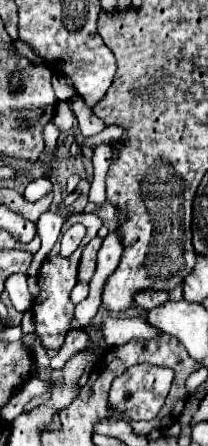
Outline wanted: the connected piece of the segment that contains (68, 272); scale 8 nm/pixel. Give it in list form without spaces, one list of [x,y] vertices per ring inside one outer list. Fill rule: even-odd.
[[[73,214],[73,216],[67,218],[67,224],[75,224],[75,222],[81,222],[87,228],[87,236],[79,244],[79,248],[69,258],[63,258],[59,254],[59,244],[55,244],[55,248],[49,252],[49,256],[45,258],[45,262],[43,262],[43,266],[41,266],[39,274],[37,274],[39,296],[33,302],[33,318],[35,318],[37,332],[43,336],[43,344],[45,344],[47,350],[51,350],[51,348],[53,350],[59,350],[63,346],[63,340],[65,340],[67,332],[71,330],[71,318],[74,315],[75,304],[71,302],[69,294],[71,294],[73,286],[77,284],[75,274],[77,274],[77,268],[79,268],[79,258],[81,258],[81,252],[87,246],[87,242],[97,236],[97,230],[103,224],[97,214]]]

